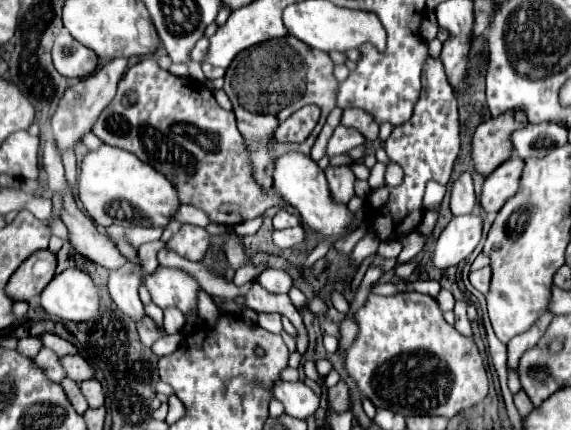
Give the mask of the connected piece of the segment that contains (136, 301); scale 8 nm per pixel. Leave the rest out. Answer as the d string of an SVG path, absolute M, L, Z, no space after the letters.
M126 261L126 267L120 267L118 271L110 271L108 275L110 297L120 307L120 311L132 317L134 321L140 321L144 317L144 305L138 297L140 279L142 279L142 269L132 261Z

